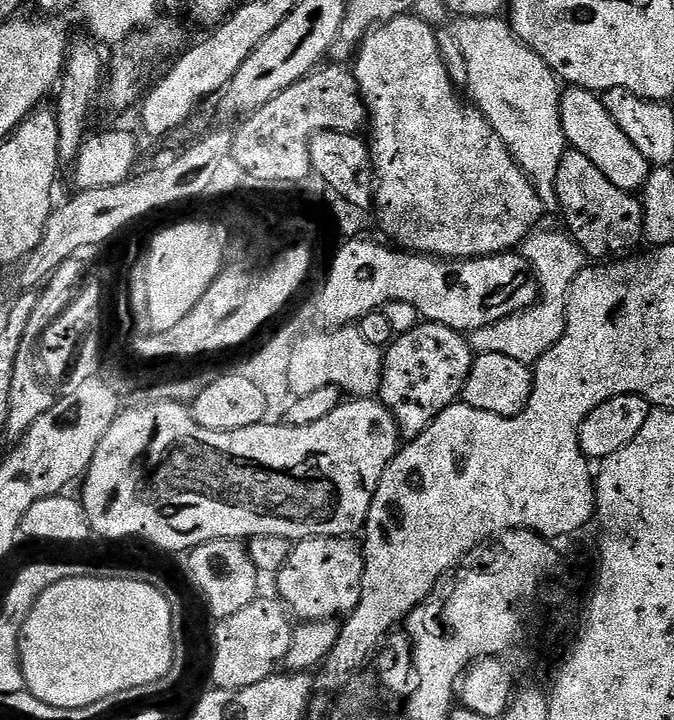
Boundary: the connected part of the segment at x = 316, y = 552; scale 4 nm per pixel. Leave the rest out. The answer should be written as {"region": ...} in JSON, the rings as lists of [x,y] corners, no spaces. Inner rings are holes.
{"region":[[[311,536],[293,547],[286,566],[275,573],[279,599],[297,621],[331,620],[351,614],[362,598],[364,550],[346,536]]]}

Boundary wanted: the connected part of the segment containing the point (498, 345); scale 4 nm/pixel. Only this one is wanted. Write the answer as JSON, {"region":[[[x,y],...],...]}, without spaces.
{"region":[[[537,230],[524,241],[522,255],[532,263],[532,271],[536,273],[536,281],[540,283],[538,302],[525,312],[471,332],[473,353],[506,354],[513,356],[518,362],[532,366],[562,338],[568,321],[568,292],[572,289],[576,275],[585,268],[586,257],[571,235],[561,232]]]}

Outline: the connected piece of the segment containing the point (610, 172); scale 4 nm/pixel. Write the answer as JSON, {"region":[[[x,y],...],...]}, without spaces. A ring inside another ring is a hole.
{"region":[[[569,87],[560,97],[560,121],[565,141],[575,151],[586,154],[586,158],[590,158],[590,162],[594,162],[594,166],[598,166],[598,170],[602,170],[602,174],[618,186],[618,190],[636,194],[643,189],[653,165],[649,164],[642,150],[638,150],[638,146],[622,134],[622,126],[610,118],[610,110],[606,110],[603,99],[597,93]]]}

